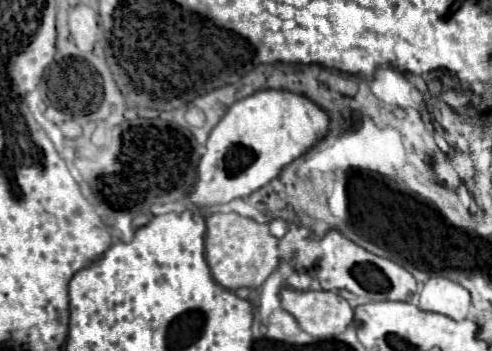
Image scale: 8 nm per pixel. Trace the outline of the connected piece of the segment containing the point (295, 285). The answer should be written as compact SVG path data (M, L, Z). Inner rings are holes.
M304 271L304 273L292 273L292 275L286 279L286 287L294 289L294 291L308 291L312 281L314 281L314 279L312 279L310 271Z

